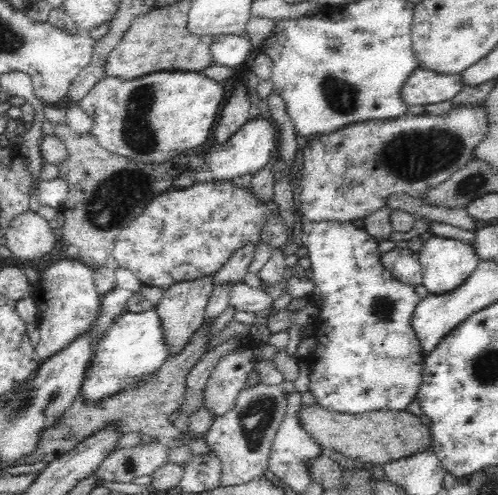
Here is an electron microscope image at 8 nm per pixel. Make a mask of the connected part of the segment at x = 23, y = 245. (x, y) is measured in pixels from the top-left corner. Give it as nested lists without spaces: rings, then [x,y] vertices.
[[[30,209],[12,220],[6,239],[6,246],[21,266],[46,258],[60,237],[58,231],[49,228],[49,222]]]

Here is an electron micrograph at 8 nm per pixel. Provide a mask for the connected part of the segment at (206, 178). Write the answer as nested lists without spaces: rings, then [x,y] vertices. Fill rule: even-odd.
[[[258,115],[248,119],[236,134],[224,144],[213,144],[202,158],[202,167],[188,168],[194,173],[195,183],[210,183],[212,181],[230,181],[245,174],[254,175],[260,172],[272,156],[272,150],[278,145],[276,124],[269,118]]]

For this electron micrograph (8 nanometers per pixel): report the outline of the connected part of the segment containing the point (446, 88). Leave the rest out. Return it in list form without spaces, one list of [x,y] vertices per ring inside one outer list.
[[[419,66],[406,78],[401,89],[407,106],[424,106],[450,101],[462,88],[462,75],[443,75]]]

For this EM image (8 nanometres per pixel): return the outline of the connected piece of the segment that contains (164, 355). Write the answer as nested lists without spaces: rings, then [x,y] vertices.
[[[157,309],[146,312],[125,312],[96,342],[90,366],[81,384],[86,403],[101,403],[103,398],[121,392],[144,375],[154,373],[168,358],[168,343],[164,343],[164,329]]]

